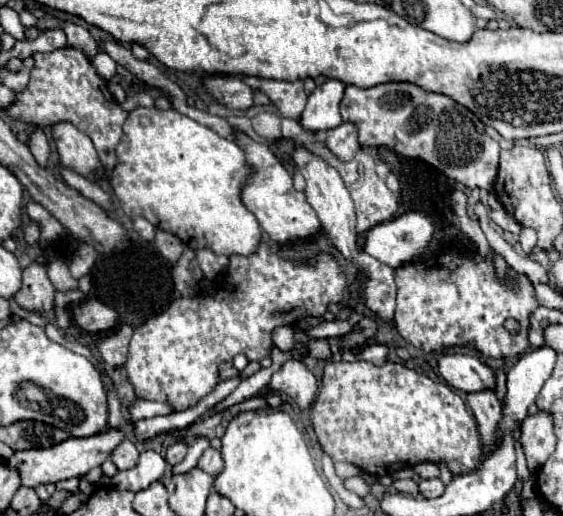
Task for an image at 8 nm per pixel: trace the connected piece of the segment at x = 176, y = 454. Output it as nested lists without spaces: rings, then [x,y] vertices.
[[[177,441],[177,443],[173,443],[173,445],[167,447],[167,451],[165,451],[165,461],[167,461],[169,465],[177,465],[177,463],[183,461],[185,453],[187,453],[187,445],[185,445],[183,441]]]

